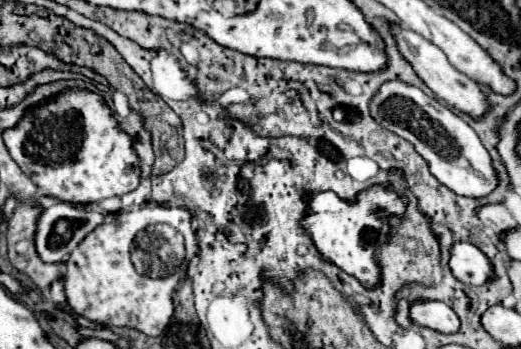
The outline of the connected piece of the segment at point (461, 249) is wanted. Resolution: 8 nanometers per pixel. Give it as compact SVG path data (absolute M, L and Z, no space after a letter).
M455 243L449 267L453 275L467 285L485 285L493 279L493 265L483 251L471 243Z

